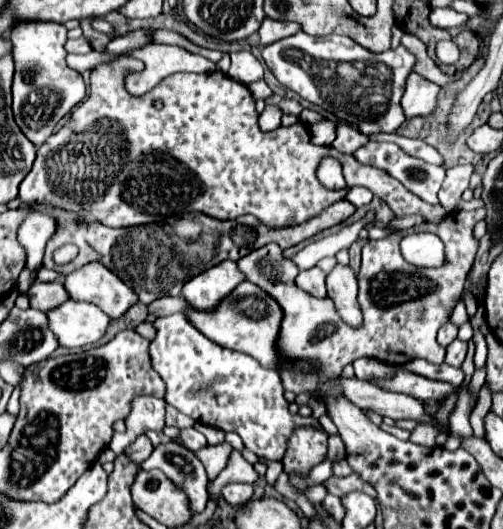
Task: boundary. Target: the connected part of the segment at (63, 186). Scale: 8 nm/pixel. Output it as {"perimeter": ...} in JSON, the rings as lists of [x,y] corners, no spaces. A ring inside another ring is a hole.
{"perimeter":[[[122,57],[92,69],[88,97],[74,107],[66,125],[38,149],[34,167],[22,181],[18,197],[24,205],[44,201],[56,209],[76,213],[80,223],[102,223],[108,227],[162,223],[172,215],[188,211],[202,211],[214,219],[236,219],[250,213],[270,227],[288,227],[308,221],[322,209],[346,197],[348,189],[330,191],[314,179],[318,161],[330,155],[344,165],[344,179],[348,187],[370,189],[374,197],[388,203],[396,217],[422,215],[428,223],[440,223],[448,215],[442,205],[430,205],[406,191],[406,187],[386,175],[386,171],[366,167],[358,163],[354,155],[340,153],[334,147],[312,145],[310,129],[302,121],[292,127],[278,127],[264,133],[258,125],[259,114],[252,91],[222,71],[174,73],[162,79],[162,83],[158,83],[152,91],[144,95],[130,95],[124,87],[126,71],[142,71],[142,67],[142,61]],[[156,101],[162,101],[164,107],[156,109]]]}

